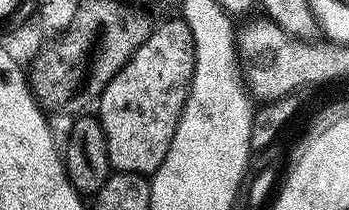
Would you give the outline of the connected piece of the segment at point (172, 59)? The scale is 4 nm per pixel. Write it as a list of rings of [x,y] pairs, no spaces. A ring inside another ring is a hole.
[[[176,17],[155,29],[153,27],[123,69],[119,69],[114,79],[106,85],[99,100],[99,108],[101,107],[99,118],[101,128],[105,131],[109,165],[114,172],[126,171],[149,177],[163,164],[188,99],[194,63],[192,30],[188,28],[183,18]]]

